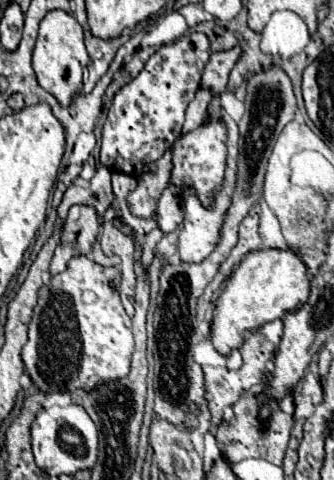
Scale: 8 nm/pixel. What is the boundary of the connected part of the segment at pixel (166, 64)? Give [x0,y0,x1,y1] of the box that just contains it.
[99,32,209,176]

